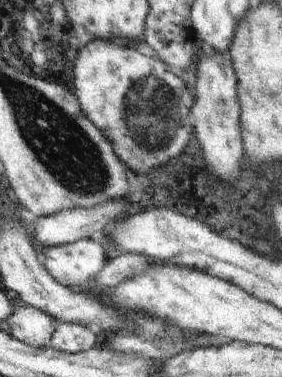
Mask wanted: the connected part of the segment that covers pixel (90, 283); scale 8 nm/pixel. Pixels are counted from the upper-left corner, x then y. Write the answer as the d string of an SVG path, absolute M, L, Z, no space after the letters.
M81 239L68 245L42 247L37 254L37 260L58 283L69 288L82 287L83 290L87 290L98 286L94 277L98 277L98 273L106 267L109 257L106 247L100 242L93 239Z

